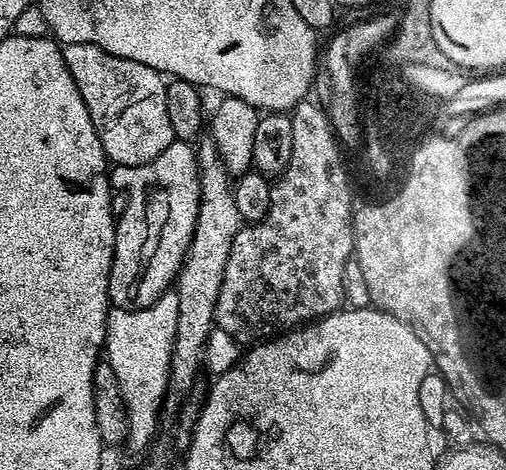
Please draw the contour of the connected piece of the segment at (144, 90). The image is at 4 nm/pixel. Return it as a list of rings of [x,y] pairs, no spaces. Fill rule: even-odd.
[[[72,43],[63,48],[62,54],[64,63],[80,91],[80,99],[84,99],[84,107],[88,107],[92,127],[104,147],[107,158],[115,166],[146,164],[150,160],[155,160],[174,142],[172,123],[168,123],[168,107],[164,104],[167,78],[163,74],[144,63],[136,63],[136,59],[113,57],[111,53],[92,43]]]

